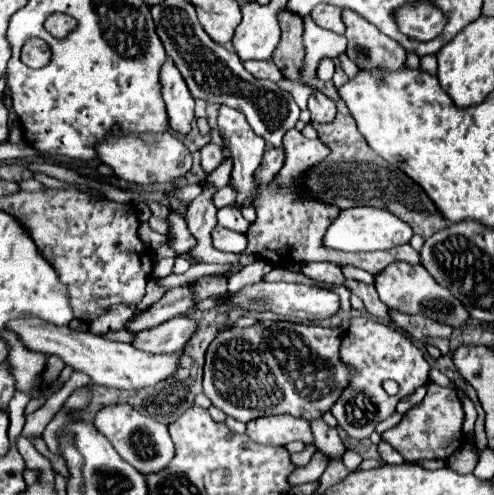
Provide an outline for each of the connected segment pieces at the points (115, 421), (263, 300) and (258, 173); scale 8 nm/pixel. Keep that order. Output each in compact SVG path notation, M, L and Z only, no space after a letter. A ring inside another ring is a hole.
M127 404L101 408L97 412L93 424L95 424L95 428L99 428L99 432L103 432L103 436L107 436L107 440L111 440L111 444L119 452L119 456L123 456L123 460L127 460L143 476L161 472L171 462L171 456L175 456L175 446L171 442L167 426L161 422L155 422L149 416L139 414L135 408L131 408Z
M259 282L247 288L241 288L239 292L231 294L227 298L229 306L243 306L243 308L251 308L251 310L271 310L275 314L281 316L291 316L297 320L325 320L331 318L339 312L339 296L331 290L319 288L319 286L307 286L307 284L287 284L287 282Z
M269 148L261 160L261 166L255 170L255 182L259 184L259 188L267 186L275 176L277 172L281 170L283 166L283 160L285 160L285 152L283 150L277 150L277 148Z

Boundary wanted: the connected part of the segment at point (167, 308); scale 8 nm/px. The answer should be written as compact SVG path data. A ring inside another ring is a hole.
M177 286L171 288L155 306L151 306L147 312L133 316L131 320L127 320L125 328L131 332L139 332L145 328L155 328L159 324L163 324L165 320L171 320L175 316L181 316L189 310L193 310L197 304L195 292L191 286Z

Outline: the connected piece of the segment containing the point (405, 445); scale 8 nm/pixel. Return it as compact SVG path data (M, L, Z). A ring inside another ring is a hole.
M431 382L425 400L411 406L411 410L403 414L401 422L397 426L389 428L387 432L383 432L381 438L387 444L391 444L405 458L405 462L449 458L463 440L463 432L461 432L463 416L465 414L463 414L463 406L461 406L457 392Z

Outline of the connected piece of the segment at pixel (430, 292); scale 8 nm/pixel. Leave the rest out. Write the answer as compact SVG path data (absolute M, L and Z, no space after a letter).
M405 262L389 264L377 278L375 288L379 292L379 298L389 308L399 308L399 312L411 312L419 316L427 316L431 320L439 320L439 324L447 324L451 328L461 328L469 320L469 312L463 308L463 304L451 296L451 292L435 282L435 278L419 264L411 266Z

